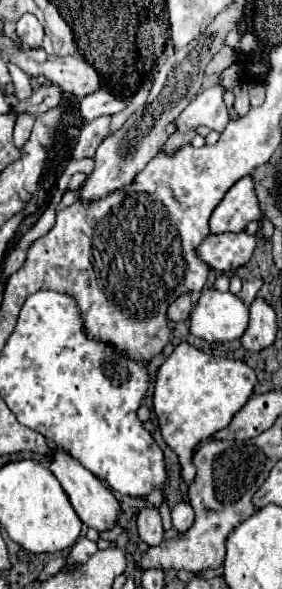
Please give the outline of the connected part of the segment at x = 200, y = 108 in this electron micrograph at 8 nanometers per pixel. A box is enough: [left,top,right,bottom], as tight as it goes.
[176,85,230,133]

